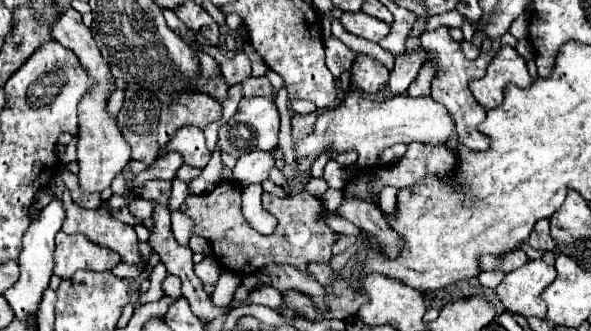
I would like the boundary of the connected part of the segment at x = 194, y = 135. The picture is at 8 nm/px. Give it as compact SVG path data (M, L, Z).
M182 127L180 131L176 131L166 149L184 155L184 163L192 167L206 167L210 159L206 137L198 127Z

